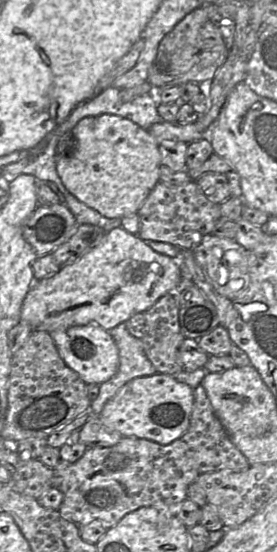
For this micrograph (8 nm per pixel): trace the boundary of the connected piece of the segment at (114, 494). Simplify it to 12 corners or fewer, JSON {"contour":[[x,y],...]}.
{"contour":[[123,437],[60,460],[58,509],[108,530],[176,516],[199,476],[186,442]]}

